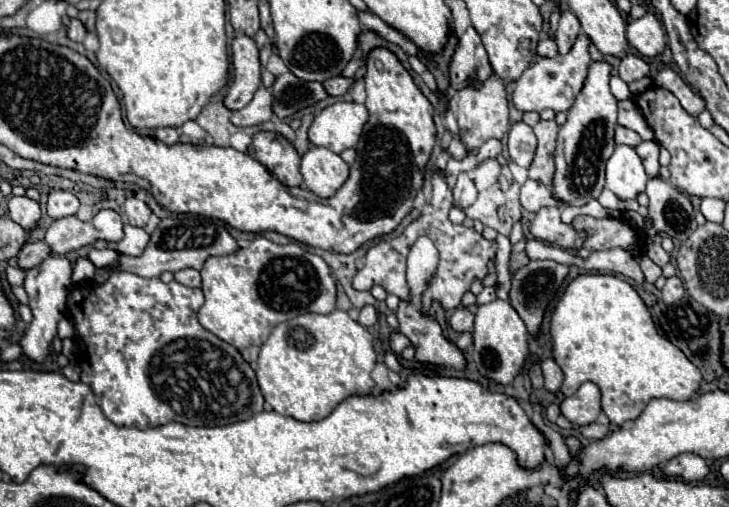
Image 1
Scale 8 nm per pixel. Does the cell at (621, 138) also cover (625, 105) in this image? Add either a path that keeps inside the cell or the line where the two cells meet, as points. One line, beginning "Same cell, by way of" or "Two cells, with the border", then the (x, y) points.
Two cells, with the border (617, 125), (625, 126), (630, 130), (634, 130), (634, 132), (637, 132), (642, 137), (643, 141)

